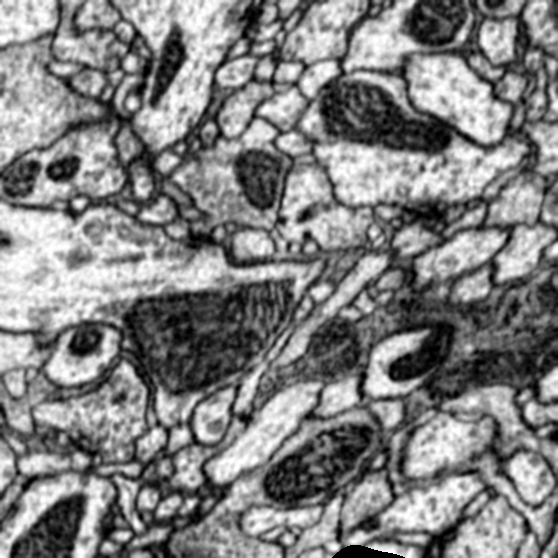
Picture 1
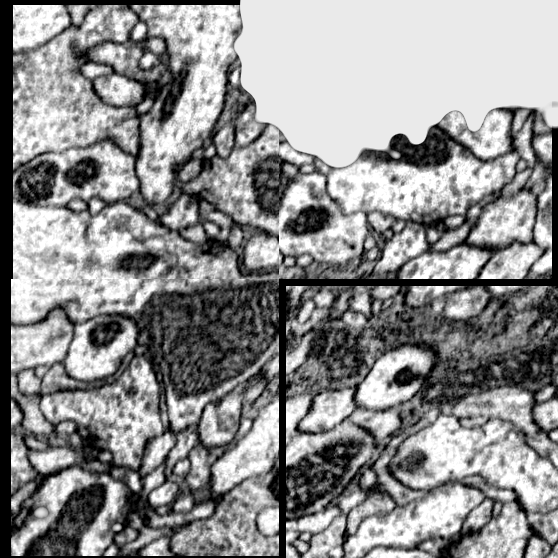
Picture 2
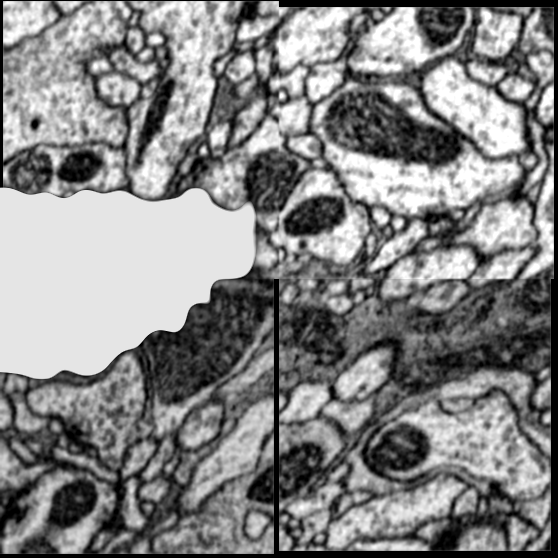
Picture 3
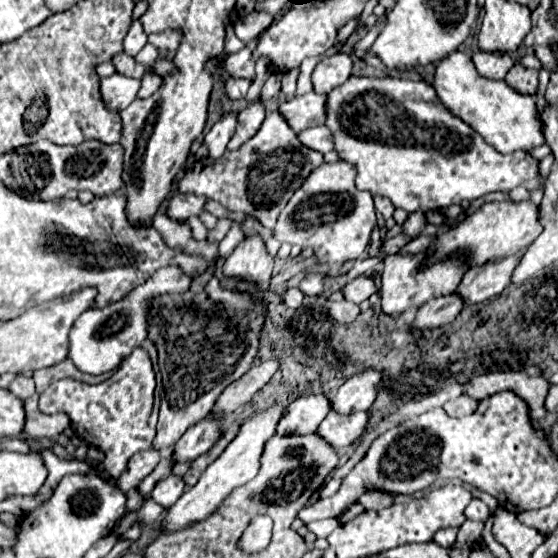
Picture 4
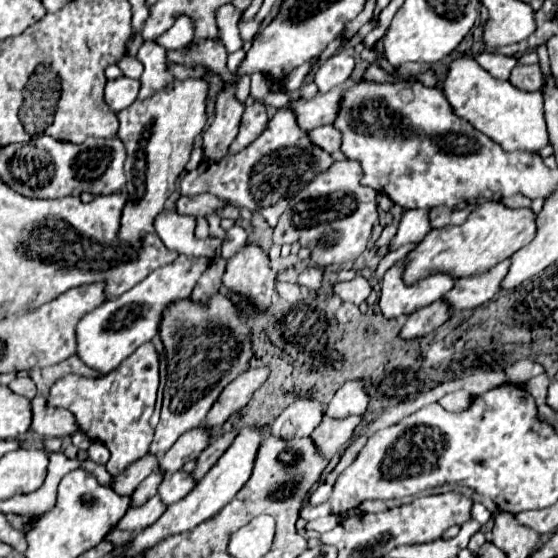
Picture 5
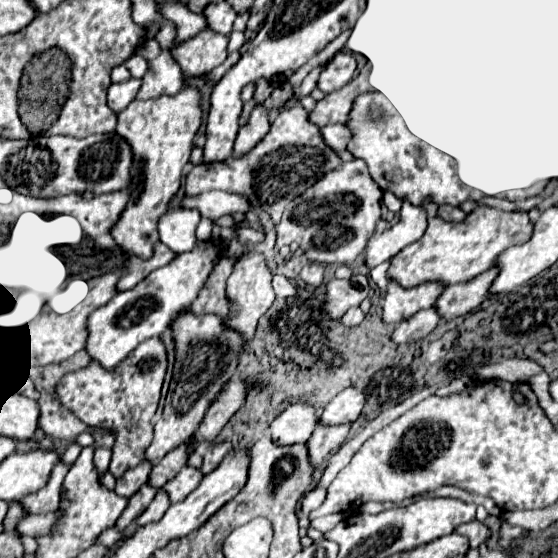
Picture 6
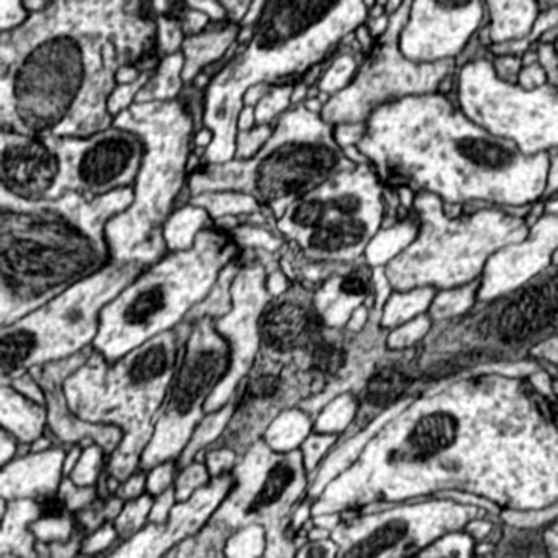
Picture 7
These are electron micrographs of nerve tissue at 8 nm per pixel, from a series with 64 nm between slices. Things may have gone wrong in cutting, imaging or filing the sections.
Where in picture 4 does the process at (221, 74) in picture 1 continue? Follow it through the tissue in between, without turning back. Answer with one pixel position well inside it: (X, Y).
(242, 66)

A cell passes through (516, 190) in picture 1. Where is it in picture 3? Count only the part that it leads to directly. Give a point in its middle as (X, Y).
(507, 226)

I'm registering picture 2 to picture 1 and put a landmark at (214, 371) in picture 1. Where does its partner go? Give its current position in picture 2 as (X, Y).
(224, 368)

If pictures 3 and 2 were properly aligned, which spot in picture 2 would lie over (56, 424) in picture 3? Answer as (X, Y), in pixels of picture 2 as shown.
(71, 425)

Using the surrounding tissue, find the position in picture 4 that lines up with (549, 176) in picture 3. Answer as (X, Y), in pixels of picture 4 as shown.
(553, 170)

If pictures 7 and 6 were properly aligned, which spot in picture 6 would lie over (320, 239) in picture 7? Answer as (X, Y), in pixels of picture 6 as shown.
(320, 239)

